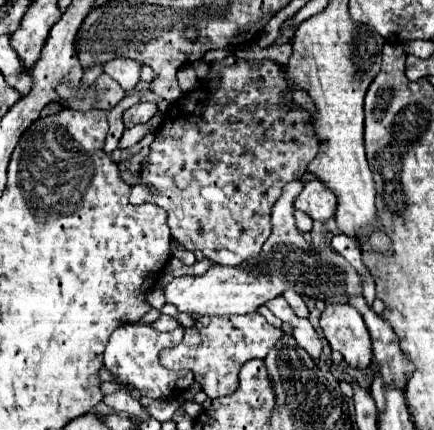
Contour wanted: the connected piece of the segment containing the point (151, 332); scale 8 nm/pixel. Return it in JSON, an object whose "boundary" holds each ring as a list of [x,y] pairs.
{"boundary":[[[126,324],[120,326],[108,340],[104,350],[104,366],[112,374],[116,374],[120,380],[132,384],[136,390],[140,390],[142,396],[148,398],[166,398],[176,392],[176,386],[188,386],[192,382],[192,374],[188,370],[168,370],[160,364],[158,354],[164,348],[176,346],[182,342],[184,328],[176,328],[172,332],[158,332],[150,324]]]}

